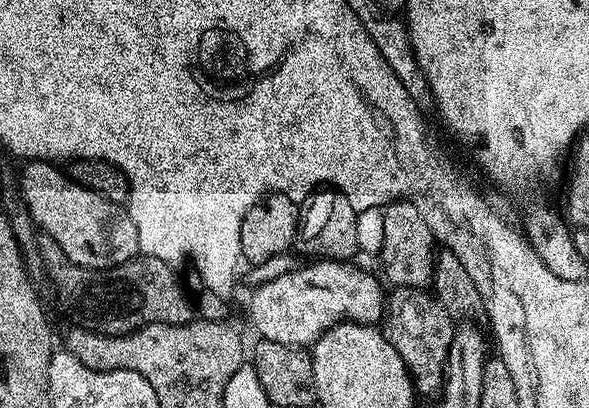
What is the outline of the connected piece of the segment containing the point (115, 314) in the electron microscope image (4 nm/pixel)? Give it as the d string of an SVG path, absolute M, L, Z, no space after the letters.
M38 237L38 258L42 271L51 275L59 291L59 304L67 311L72 325L106 336L126 336L150 324L189 324L193 319L193 300L175 277L176 269L161 258L137 254L115 268L82 268L69 258L53 238Z

